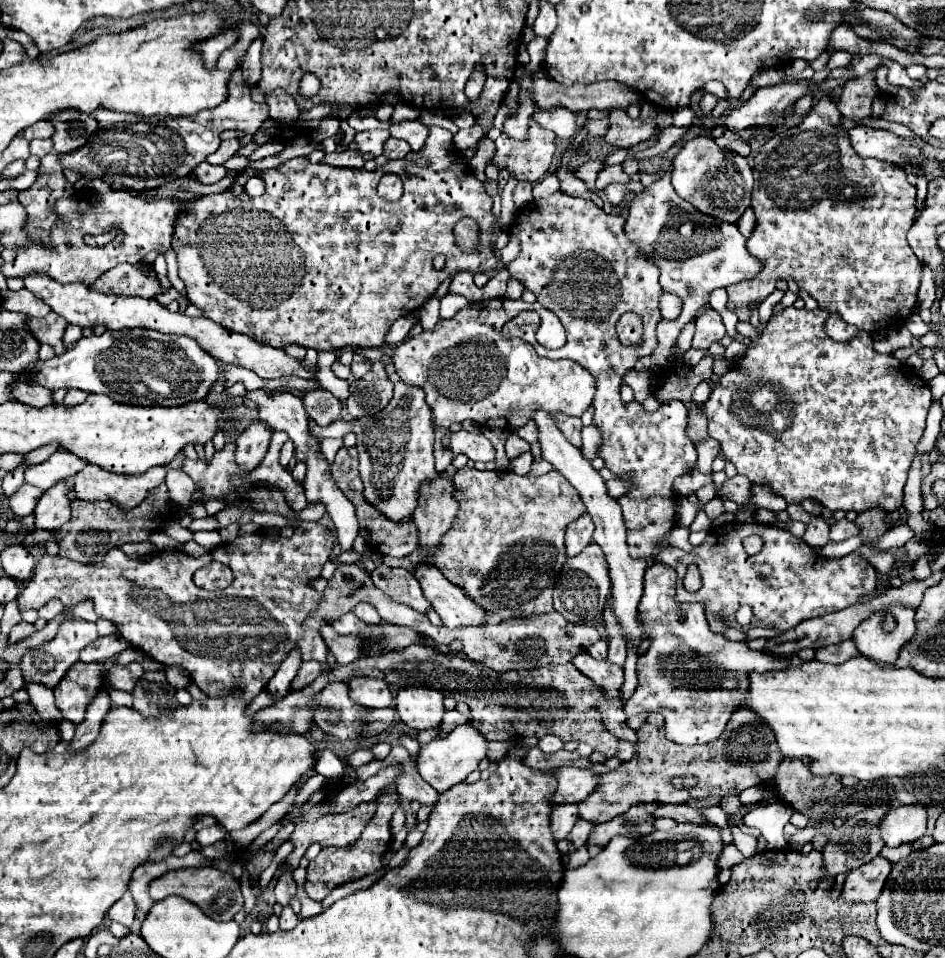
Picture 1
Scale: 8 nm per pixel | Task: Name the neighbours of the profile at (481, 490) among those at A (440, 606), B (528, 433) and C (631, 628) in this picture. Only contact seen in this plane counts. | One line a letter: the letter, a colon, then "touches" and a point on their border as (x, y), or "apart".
A: touches (459, 586)
B: apart
C: touches (573, 487)

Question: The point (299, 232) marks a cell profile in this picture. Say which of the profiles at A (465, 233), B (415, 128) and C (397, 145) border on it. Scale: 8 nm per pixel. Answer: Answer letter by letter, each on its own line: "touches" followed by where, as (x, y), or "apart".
A: touches (479, 235)
B: touches (427, 136)
C: touches (402, 157)

